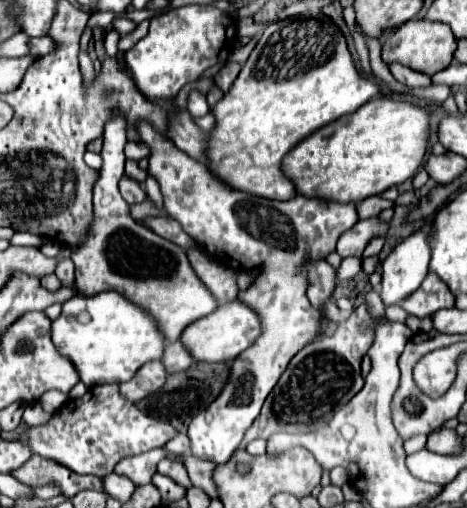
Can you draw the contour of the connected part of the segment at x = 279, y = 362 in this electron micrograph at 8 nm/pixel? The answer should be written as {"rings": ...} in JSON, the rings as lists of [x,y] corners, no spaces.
{"rings":[[[136,122],[136,132],[150,148],[148,170],[160,182],[166,214],[176,218],[206,252],[212,256],[220,252],[220,260],[226,266],[260,270],[260,276],[248,290],[238,292],[238,300],[250,304],[258,314],[262,334],[234,358],[222,394],[206,410],[198,412],[188,426],[192,454],[224,464],[260,414],[266,396],[280,380],[288,362],[298,350],[320,336],[320,312],[306,298],[304,268],[306,262],[316,262],[336,250],[338,236],[358,222],[356,204],[326,204],[304,196],[278,202],[238,192],[214,178],[202,162],[178,150],[172,140],[148,122]]]}

